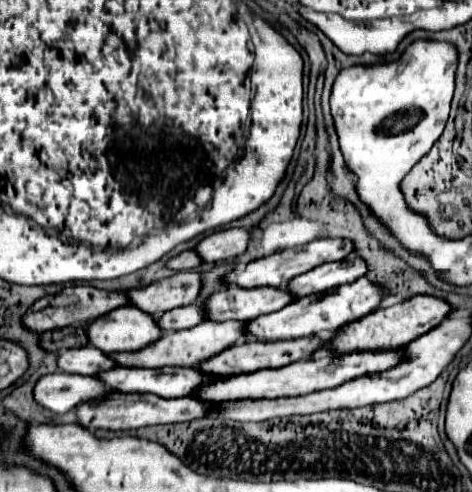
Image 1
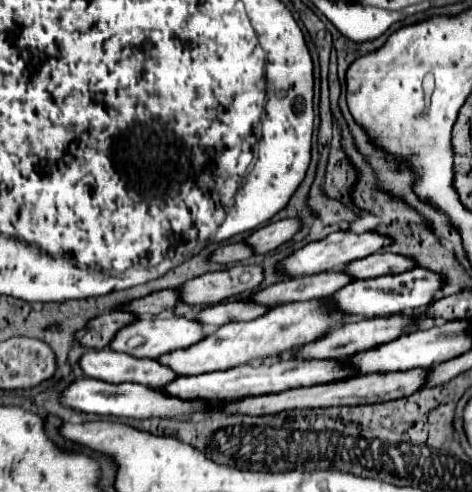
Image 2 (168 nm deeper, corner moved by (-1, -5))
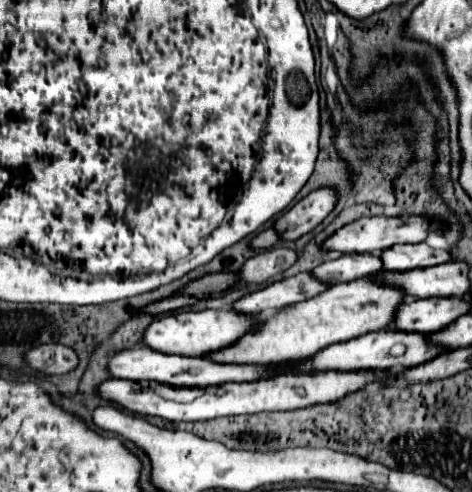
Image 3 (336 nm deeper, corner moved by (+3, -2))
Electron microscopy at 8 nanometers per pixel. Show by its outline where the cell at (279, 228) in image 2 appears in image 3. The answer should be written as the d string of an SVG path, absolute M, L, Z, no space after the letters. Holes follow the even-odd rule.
M322 186L296 202L284 216L280 216L274 228L280 232L282 240L296 240L314 230L336 208L336 204L336 190Z

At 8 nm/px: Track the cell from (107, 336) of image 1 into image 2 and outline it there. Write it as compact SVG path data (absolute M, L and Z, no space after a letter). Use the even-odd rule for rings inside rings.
M136 317L130 325L122 327L114 339L110 341L110 349L112 351L120 351L120 353L128 353L134 357L148 357L148 359L156 359L164 353L170 353L174 349L182 349L188 347L192 343L196 343L198 339L204 337L204 329L200 323L194 323L186 317L154 317L154 319L144 319L144 317Z

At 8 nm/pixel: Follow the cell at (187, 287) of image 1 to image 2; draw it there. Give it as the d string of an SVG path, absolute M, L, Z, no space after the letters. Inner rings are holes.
M236 265L224 271L212 271L198 279L190 279L190 283L182 283L176 291L182 291L184 305L212 305L220 303L232 295L252 291L262 281L262 267L252 265Z

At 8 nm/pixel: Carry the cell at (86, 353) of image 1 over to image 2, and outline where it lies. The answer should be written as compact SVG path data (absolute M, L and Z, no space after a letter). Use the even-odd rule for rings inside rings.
M108 347L100 351L86 351L80 359L80 367L86 377L102 379L106 383L132 381L148 387L164 387L178 377L172 369L160 365L154 359L138 359L126 353L110 351Z

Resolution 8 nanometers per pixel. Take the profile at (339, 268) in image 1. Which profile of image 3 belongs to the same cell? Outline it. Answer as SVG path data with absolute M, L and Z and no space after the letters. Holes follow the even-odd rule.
M426 242L390 246L382 254L384 270L390 270L390 272L430 268L430 266L438 266L438 264L452 262L452 260L454 258L452 258L450 250L436 250L436 248L430 248Z

